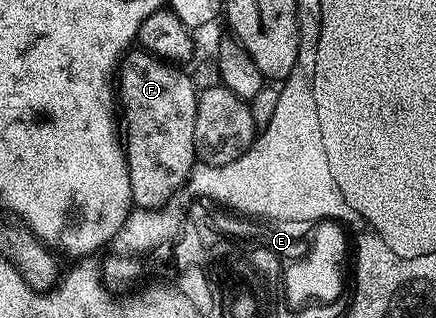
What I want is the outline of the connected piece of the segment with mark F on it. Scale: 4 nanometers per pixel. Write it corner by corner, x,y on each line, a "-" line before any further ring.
139,48
128,51
117,68
117,104
125,122
124,154
131,201
138,209
158,209
166,204
186,183
197,162
194,136
198,92
189,72
179,68

